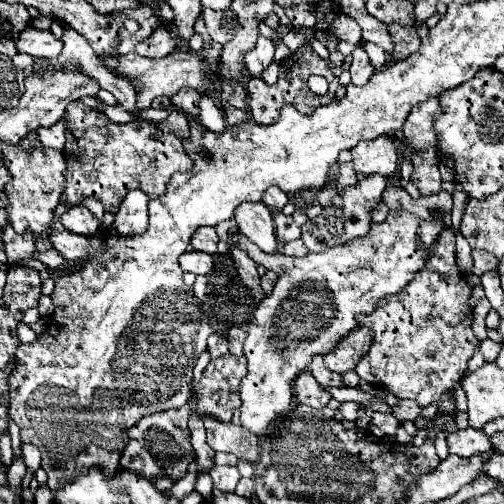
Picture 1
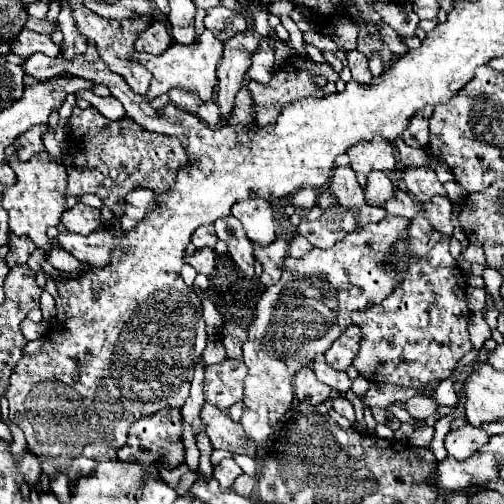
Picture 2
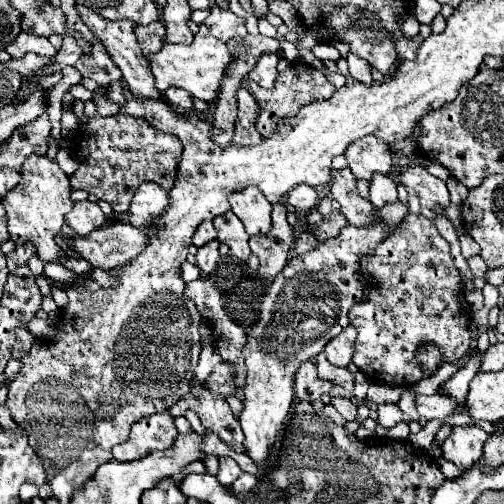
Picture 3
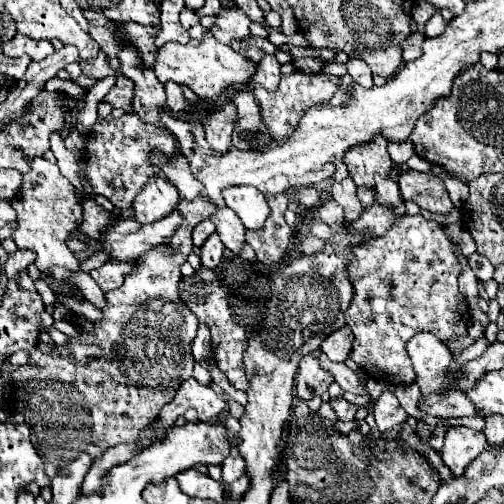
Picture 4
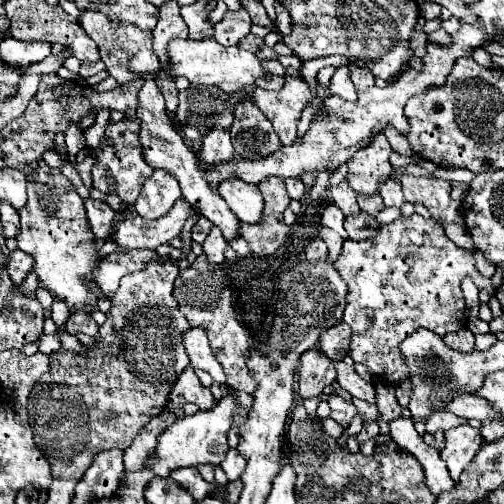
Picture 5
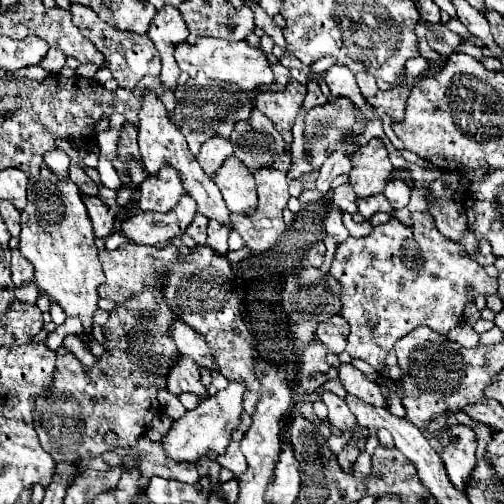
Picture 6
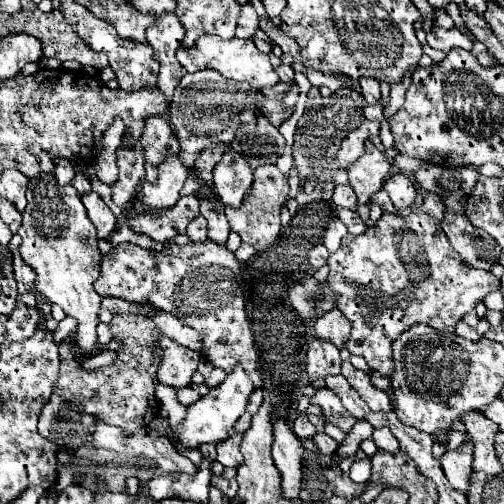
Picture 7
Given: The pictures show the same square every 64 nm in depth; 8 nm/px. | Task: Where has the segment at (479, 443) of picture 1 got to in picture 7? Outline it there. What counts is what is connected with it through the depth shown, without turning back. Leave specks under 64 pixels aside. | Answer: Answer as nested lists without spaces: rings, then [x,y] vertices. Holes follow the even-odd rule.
[[[464,440],[456,450],[446,450],[446,454],[440,458],[444,474],[454,490],[466,492],[468,480],[472,472],[472,440]]]

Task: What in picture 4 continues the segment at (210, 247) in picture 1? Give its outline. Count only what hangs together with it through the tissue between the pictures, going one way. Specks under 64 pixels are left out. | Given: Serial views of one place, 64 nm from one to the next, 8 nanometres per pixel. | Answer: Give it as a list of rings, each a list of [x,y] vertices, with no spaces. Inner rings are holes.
[[[204,220],[200,222],[194,232],[192,232],[192,240],[194,240],[194,246],[202,246],[206,242],[208,236],[212,236],[216,230],[214,230],[214,224],[210,220]]]

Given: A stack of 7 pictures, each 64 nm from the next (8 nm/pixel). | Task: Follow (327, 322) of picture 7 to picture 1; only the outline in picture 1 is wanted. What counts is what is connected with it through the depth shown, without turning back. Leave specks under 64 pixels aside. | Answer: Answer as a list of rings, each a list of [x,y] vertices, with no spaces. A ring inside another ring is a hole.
[[[360,326],[358,330],[350,332],[334,348],[334,352],[324,356],[324,364],[332,372],[346,374],[346,372],[354,370],[356,364],[360,362],[360,356],[364,356],[364,352],[368,352],[368,344],[372,344],[372,332],[368,332],[368,328],[364,328],[364,326]]]

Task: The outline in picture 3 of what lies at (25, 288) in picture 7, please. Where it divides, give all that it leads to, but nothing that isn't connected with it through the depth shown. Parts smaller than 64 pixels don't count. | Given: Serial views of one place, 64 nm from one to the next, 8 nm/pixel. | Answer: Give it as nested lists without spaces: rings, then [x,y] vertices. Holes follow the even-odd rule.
[[[16,244],[16,248],[6,254],[6,260],[8,260],[8,270],[14,272],[18,266],[24,266],[32,254],[36,254],[36,248],[32,248],[32,244]]]

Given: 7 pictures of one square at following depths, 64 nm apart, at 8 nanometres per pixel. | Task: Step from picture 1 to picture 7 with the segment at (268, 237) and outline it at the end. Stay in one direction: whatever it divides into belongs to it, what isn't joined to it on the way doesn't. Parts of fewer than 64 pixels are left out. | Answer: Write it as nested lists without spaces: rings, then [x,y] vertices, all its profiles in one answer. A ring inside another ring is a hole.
[[[228,150],[214,168],[214,188],[224,206],[240,208],[252,188],[252,180],[250,166],[234,150]]]

